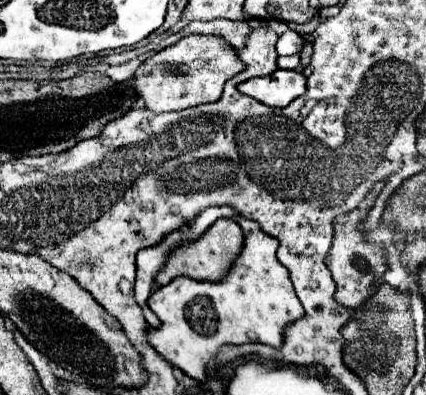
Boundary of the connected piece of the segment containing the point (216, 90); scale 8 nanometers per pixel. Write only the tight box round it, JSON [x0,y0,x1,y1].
[131,36,245,114]

